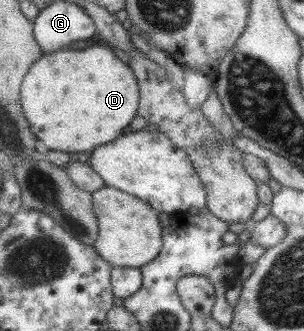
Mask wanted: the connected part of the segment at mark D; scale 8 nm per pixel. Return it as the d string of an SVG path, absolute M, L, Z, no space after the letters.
M103 43L42 54L22 85L25 119L47 150L93 152L99 145L117 139L138 115L140 87L134 71Z

